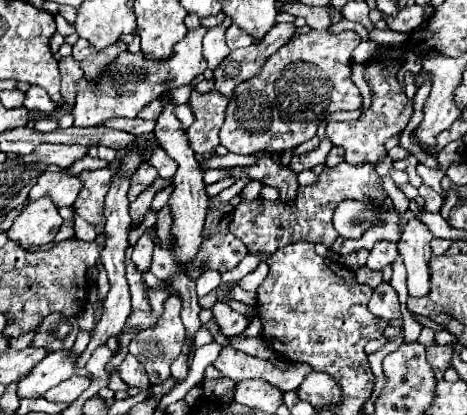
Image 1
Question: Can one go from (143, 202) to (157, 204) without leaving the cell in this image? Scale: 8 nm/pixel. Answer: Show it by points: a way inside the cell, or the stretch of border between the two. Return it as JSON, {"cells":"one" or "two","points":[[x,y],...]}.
{"cells":"two","points":[[150,209],[156,193],[168,187],[172,183]]}

